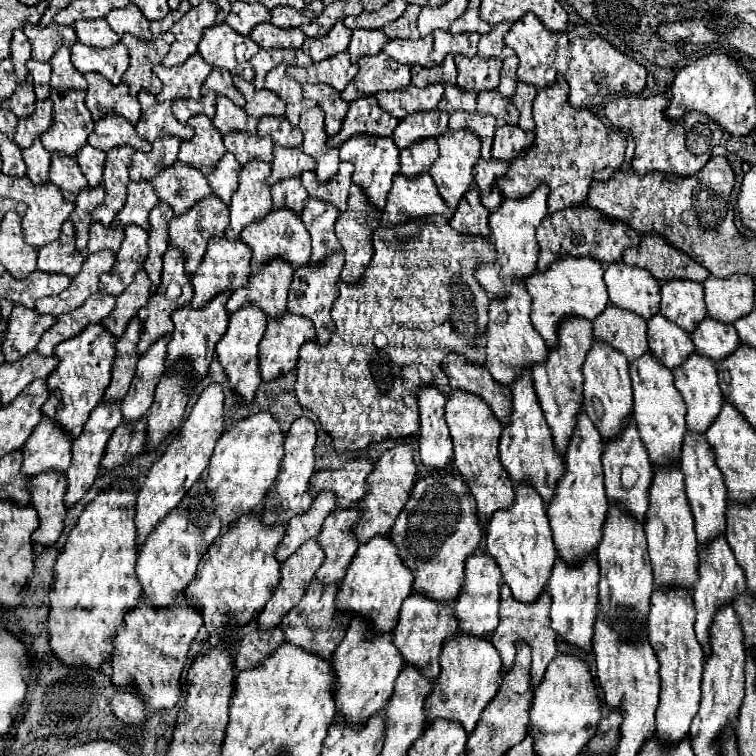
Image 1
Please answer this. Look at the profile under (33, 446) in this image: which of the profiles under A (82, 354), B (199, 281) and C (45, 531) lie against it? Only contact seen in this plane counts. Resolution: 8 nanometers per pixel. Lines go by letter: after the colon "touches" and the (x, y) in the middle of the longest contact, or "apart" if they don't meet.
A: touches (58, 426)
B: apart
C: touches (47, 472)

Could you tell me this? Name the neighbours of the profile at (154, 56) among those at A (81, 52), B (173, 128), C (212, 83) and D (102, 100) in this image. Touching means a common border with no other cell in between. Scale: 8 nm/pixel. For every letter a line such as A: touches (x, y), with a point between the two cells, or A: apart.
A: touches (128, 59)
B: touches (148, 91)
C: apart
D: touches (128, 88)

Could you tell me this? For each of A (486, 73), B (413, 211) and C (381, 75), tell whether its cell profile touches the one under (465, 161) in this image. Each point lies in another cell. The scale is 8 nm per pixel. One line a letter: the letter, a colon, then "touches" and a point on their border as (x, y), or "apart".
A: apart
B: touches (439, 193)
C: apart

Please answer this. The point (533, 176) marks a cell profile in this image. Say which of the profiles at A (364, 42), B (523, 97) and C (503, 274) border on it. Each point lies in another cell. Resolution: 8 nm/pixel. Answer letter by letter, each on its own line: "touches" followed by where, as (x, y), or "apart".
A: apart
B: touches (532, 112)
C: touches (532, 192)

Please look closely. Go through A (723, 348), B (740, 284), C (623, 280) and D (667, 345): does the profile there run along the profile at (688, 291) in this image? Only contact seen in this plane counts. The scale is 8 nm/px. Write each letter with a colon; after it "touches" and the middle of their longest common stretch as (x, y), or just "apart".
A: touches (697, 325)
B: touches (704, 299)
C: touches (660, 298)
D: touches (674, 323)

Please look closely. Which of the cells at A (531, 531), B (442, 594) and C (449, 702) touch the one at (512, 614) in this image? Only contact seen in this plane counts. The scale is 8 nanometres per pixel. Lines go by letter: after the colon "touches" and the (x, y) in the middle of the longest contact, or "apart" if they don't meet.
A: touches (519, 600)
B: apart
C: touches (499, 655)

